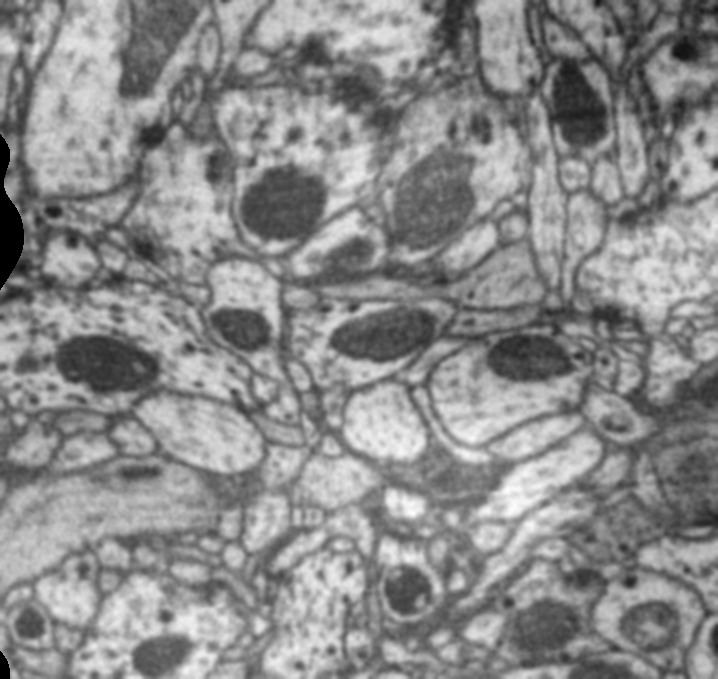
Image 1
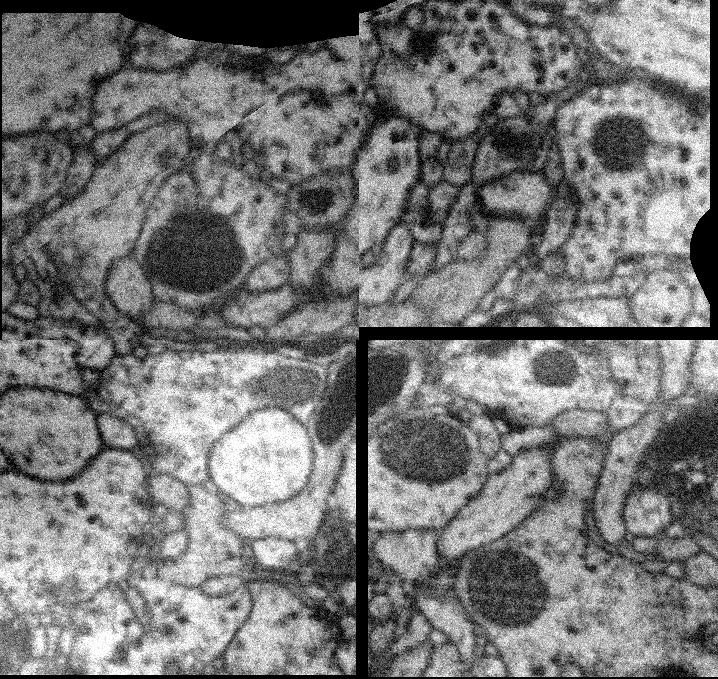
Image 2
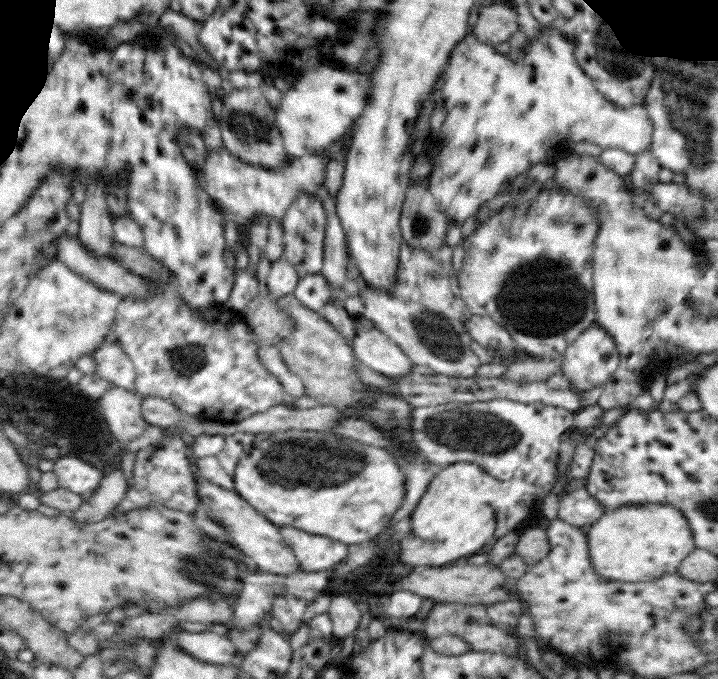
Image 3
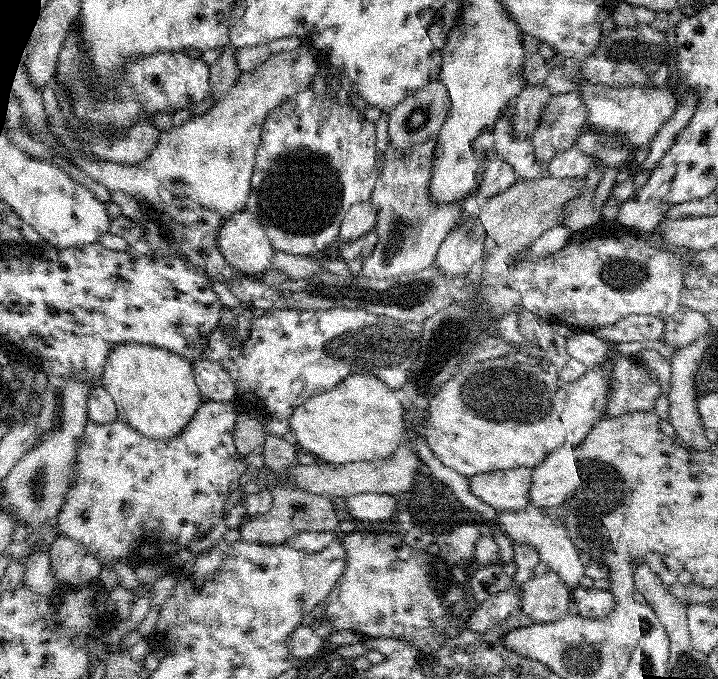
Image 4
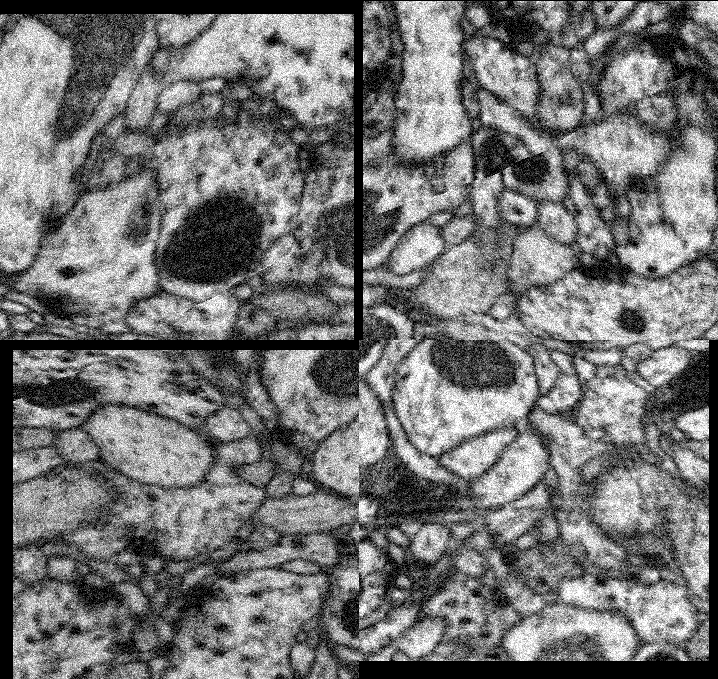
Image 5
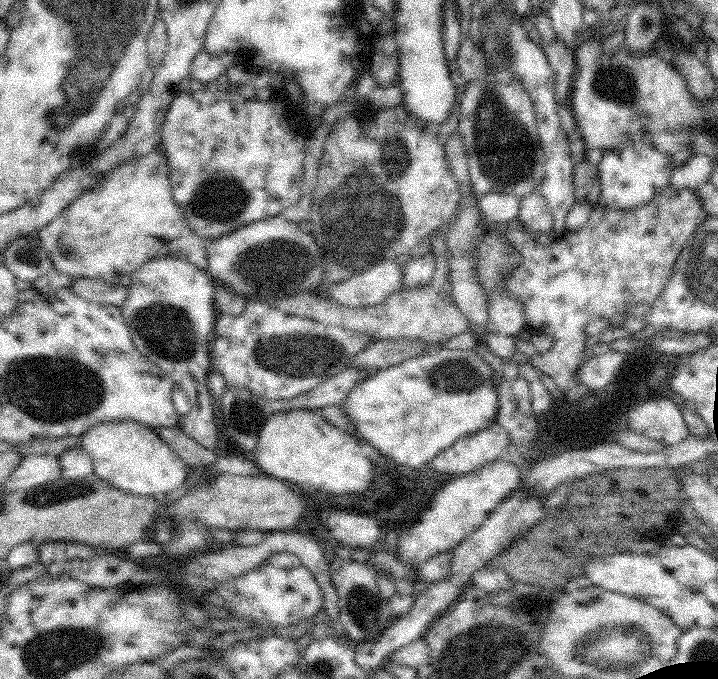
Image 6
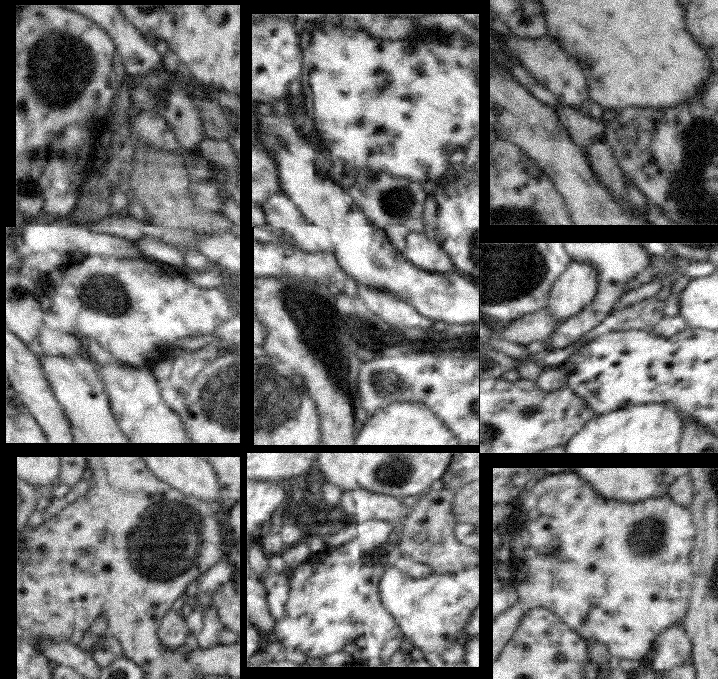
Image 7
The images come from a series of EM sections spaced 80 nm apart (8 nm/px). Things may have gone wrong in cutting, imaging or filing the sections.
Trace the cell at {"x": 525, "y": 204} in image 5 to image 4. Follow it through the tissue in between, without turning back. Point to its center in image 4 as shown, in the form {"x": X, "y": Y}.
{"x": 520, "y": 154}

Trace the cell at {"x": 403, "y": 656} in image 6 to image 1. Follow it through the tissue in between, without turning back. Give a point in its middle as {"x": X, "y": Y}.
{"x": 485, "y": 628}

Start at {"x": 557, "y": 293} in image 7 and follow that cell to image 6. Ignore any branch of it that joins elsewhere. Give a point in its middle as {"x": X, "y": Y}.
{"x": 171, "y": 312}

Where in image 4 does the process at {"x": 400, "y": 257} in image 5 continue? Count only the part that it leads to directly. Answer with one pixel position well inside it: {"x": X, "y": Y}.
{"x": 459, "y": 250}

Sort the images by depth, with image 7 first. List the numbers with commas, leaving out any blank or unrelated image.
7, 2, 4, 3, 5, 1, 6

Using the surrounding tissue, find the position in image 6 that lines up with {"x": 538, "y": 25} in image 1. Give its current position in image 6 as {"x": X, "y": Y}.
{"x": 460, "y": 61}

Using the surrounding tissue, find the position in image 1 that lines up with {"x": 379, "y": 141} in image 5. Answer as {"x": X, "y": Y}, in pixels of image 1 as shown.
{"x": 460, "y": 106}

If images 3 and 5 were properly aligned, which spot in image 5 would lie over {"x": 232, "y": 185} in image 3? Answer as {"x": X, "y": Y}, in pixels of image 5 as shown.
{"x": 613, "y": 157}

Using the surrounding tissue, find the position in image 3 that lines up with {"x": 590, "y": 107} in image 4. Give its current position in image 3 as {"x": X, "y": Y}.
{"x": 287, "y": 211}

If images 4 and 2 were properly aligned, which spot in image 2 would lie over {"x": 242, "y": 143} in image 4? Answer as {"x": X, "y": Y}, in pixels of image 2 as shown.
{"x": 136, "y": 199}

